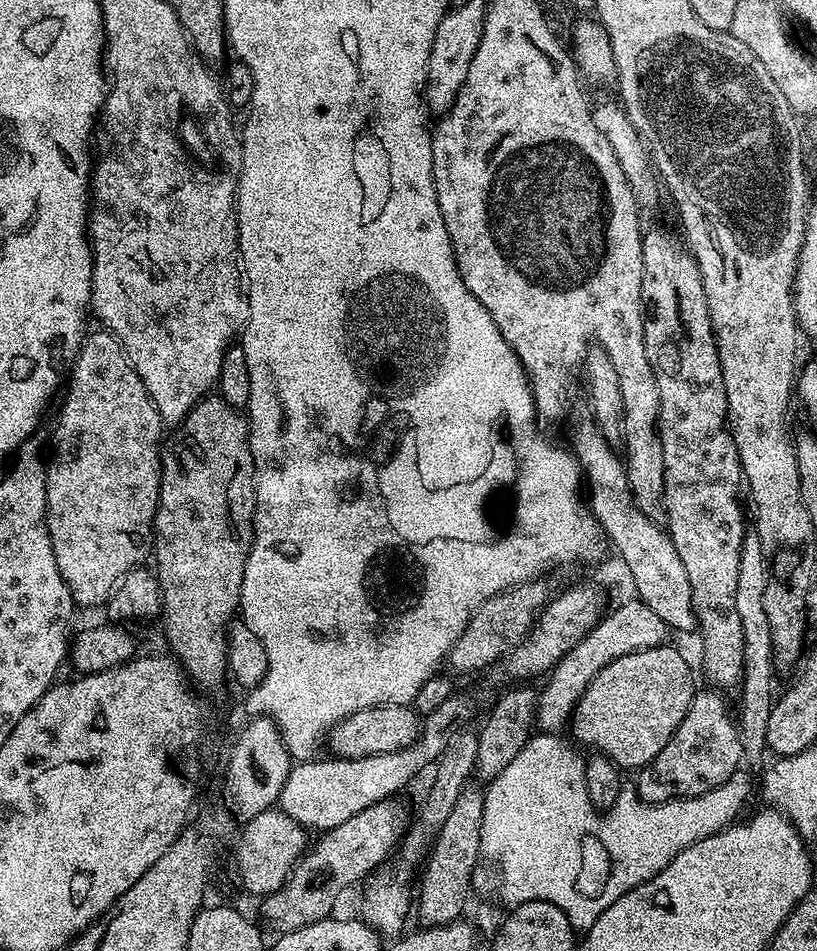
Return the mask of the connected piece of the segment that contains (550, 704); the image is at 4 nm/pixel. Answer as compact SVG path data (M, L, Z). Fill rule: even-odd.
M639 598L626 600L615 605L616 609L612 613L609 611L595 626L589 630L579 642L577 642L569 652L561 658L561 660L552 667L551 672L547 673L546 681L548 685L543 689L539 689L536 698L536 715L534 724L541 733L556 734L561 730L567 729L572 719L572 712L576 709L582 694L586 690L586 686L590 686L590 682L598 675L598 673L610 662L614 662L618 658L622 658L631 652L641 652L647 648L658 648L665 643L664 640L670 635L670 629L664 624L662 618L658 618L658 614L646 605Z

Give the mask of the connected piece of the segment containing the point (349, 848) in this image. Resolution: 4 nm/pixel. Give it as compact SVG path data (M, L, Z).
M389 798L362 810L362 814L354 814L354 818L346 818L342 826L329 828L319 837L317 844L315 841L305 851L293 866L287 882L276 892L263 897L264 920L273 928L273 933L302 930L302 926L329 919L336 899L351 884L371 877L395 848L397 851L406 832L406 823L404 812L396 802Z

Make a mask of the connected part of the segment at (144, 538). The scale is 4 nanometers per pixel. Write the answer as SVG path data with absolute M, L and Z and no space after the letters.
M107 330L100 332L89 331L82 343L80 350L76 353L76 359L70 368L72 381L68 384L68 397L64 400L64 413L60 416L60 425L56 428L56 445L53 446L52 461L46 464L48 477L46 478L46 502L48 503L48 533L54 546L54 558L58 562L58 570L62 578L68 584L72 595L73 605L84 608L92 608L95 604L103 605L108 597L112 595L116 585L120 583L129 570L143 565L144 560L149 559L150 549L154 544L154 525L156 523L156 511L160 505L160 462L162 459L162 448L160 444L160 428L162 421L142 378L133 370L132 363L124 349L120 347L120 341Z

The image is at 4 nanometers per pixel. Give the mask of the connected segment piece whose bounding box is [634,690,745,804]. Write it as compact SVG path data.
M716 690L708 691L712 692L697 691L695 693L688 712L682 718L682 722L676 733L670 738L670 742L666 742L663 750L645 768L639 769L637 776L640 777L636 780L634 791L647 804L661 804L667 800L680 800L684 797L706 794L711 788L722 786L741 767L745 756L737 721L734 719L733 713L732 716L728 713L728 708L724 705L723 698L720 697L723 695Z

